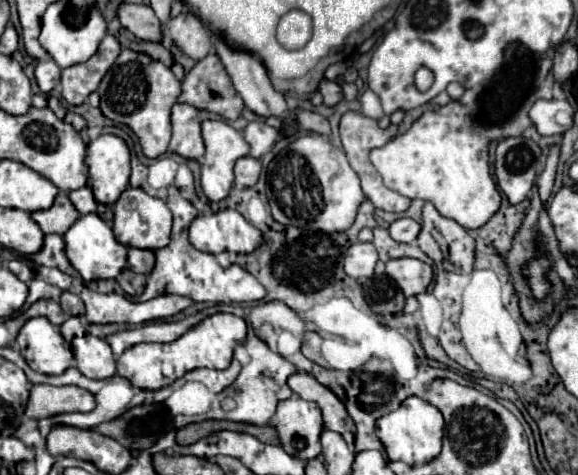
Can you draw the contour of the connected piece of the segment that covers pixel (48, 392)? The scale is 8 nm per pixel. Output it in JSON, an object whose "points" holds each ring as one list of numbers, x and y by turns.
{"points":[[35,384,27,402,25,414,41,420,63,412,91,412,95,408,95,396,79,386,49,386]]}

